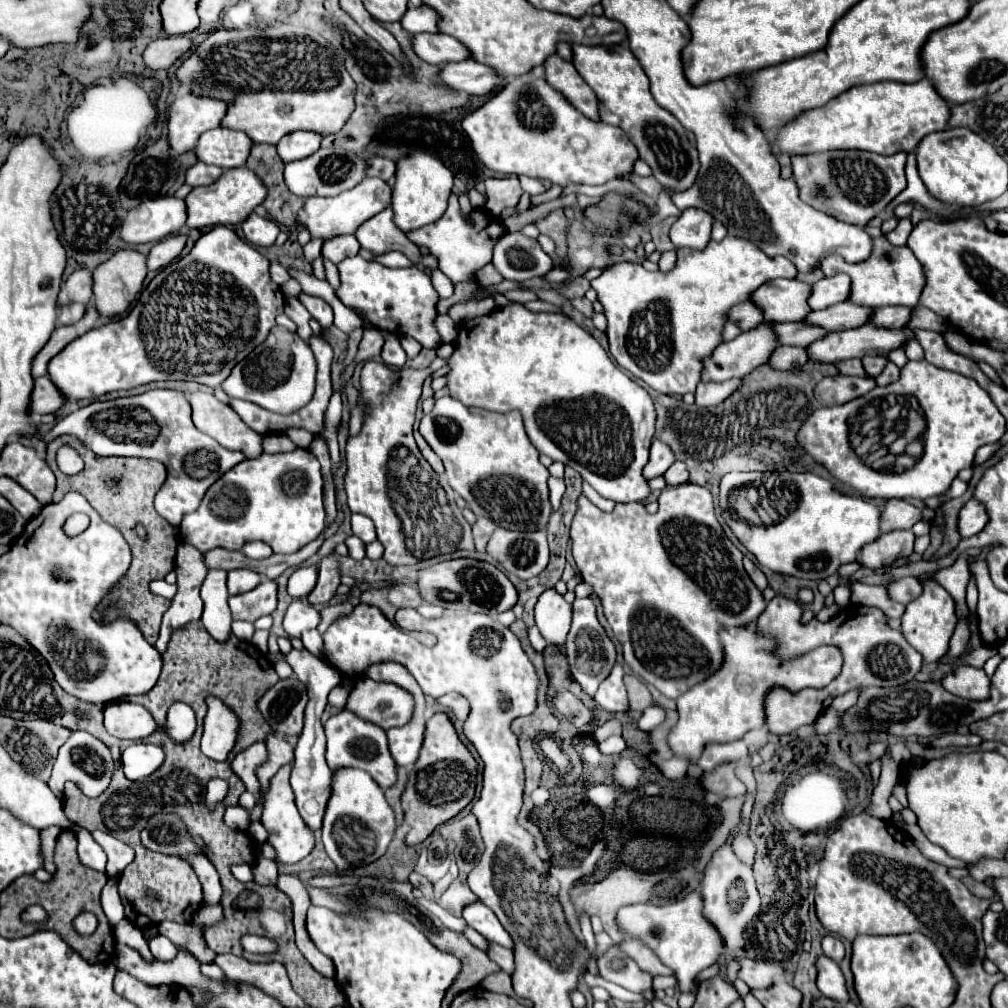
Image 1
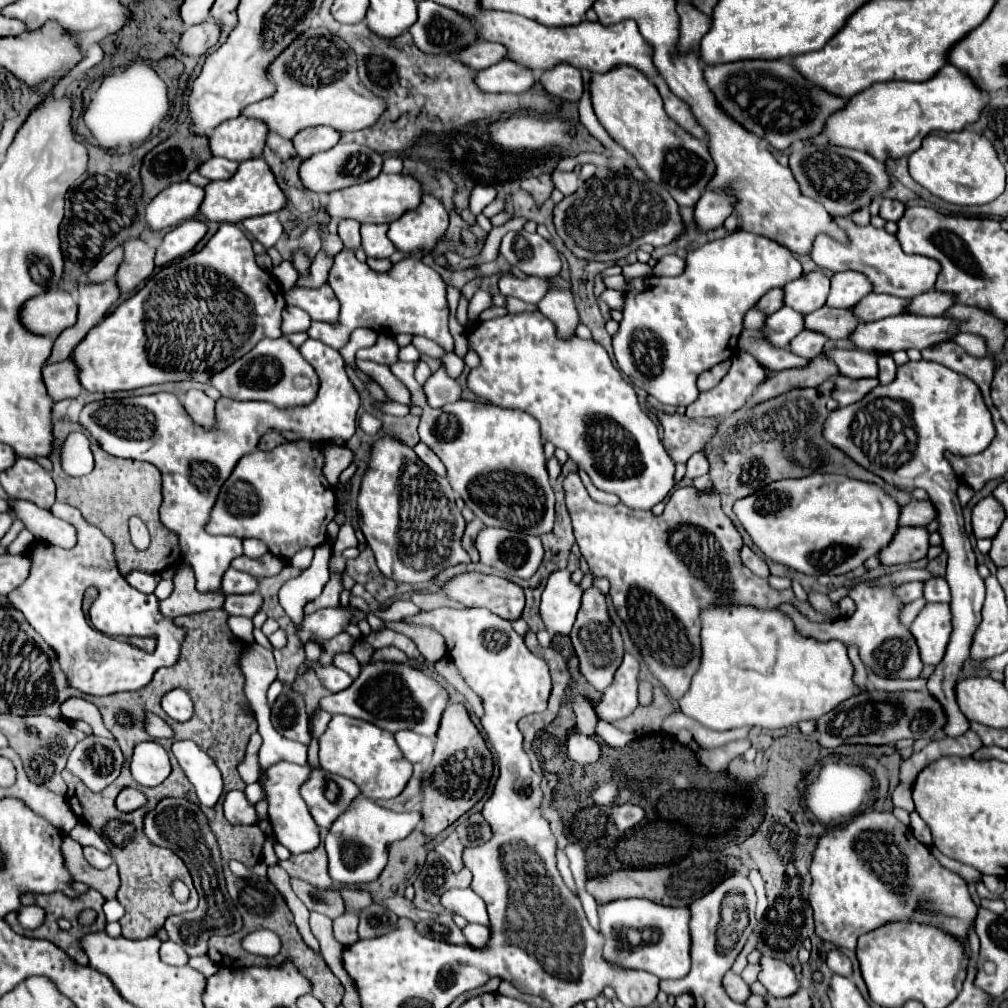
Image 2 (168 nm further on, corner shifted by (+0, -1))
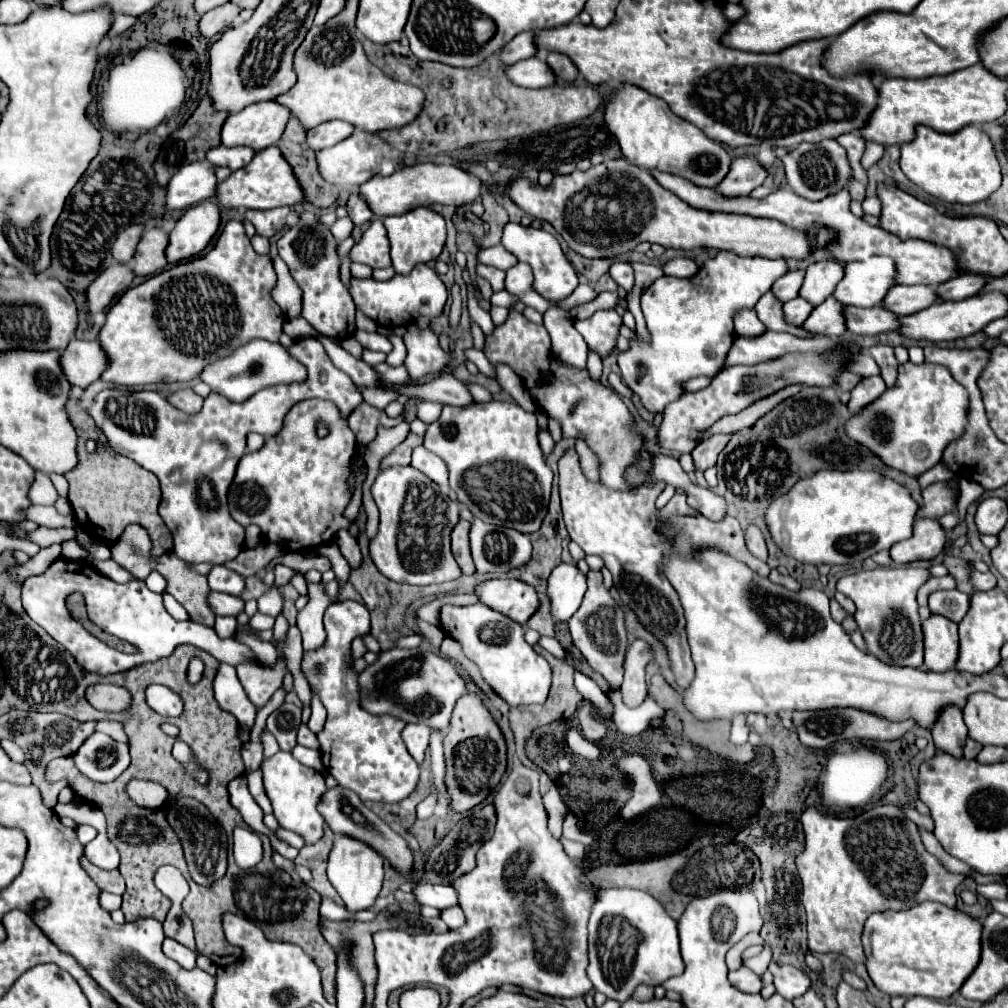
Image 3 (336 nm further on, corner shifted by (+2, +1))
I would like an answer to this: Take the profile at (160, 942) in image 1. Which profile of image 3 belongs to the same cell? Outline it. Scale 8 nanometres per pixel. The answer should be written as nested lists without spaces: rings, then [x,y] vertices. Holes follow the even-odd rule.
[[[166,938],[166,940],[164,940],[162,950],[164,950],[164,954],[166,954],[168,958],[176,960],[176,962],[178,962],[182,968],[186,968],[186,970],[192,970],[192,968],[196,966],[196,954],[194,954],[192,950],[188,950],[186,946],[178,944],[178,942],[172,940],[172,938]]]

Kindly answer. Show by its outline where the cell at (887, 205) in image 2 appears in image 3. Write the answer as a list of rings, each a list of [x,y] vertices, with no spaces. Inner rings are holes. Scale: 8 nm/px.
[[[874,196],[874,198],[866,198],[864,202],[862,202],[862,210],[866,212],[866,214],[870,214],[870,216],[880,216],[880,212],[882,212],[882,204],[880,204],[880,200]]]

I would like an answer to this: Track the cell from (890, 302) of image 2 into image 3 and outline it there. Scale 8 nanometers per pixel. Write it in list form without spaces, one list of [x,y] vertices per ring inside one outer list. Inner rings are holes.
[[[892,286],[882,300],[882,308],[888,308],[892,314],[906,316],[920,312],[936,302],[932,286]]]

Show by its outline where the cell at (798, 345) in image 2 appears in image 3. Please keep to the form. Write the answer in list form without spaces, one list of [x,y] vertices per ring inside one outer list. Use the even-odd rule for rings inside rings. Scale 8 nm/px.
[[[830,296],[824,304],[820,304],[820,306],[816,306],[812,310],[812,314],[808,316],[808,320],[804,322],[802,328],[808,334],[814,334],[814,336],[822,334],[822,336],[838,338],[838,336],[842,336],[846,332],[844,318],[842,318],[842,308],[844,306]]]

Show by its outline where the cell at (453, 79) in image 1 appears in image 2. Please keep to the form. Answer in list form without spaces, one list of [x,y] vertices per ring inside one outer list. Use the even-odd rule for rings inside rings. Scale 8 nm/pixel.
[[[504,60],[476,74],[476,84],[486,92],[526,92],[534,82],[534,72],[514,60]]]

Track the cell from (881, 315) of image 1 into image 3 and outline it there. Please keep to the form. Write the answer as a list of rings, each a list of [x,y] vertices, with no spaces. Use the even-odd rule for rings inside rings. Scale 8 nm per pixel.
[[[958,274],[952,280],[940,284],[936,288],[936,298],[938,300],[964,300],[980,292],[980,288],[986,284],[982,276],[976,274]]]

